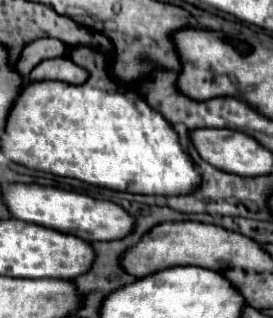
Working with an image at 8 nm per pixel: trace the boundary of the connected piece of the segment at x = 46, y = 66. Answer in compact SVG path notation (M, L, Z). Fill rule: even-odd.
M55 57L41 61L29 75L29 81L43 81L43 79L55 79L65 81L71 85L83 85L87 81L89 73L73 63L69 57Z

